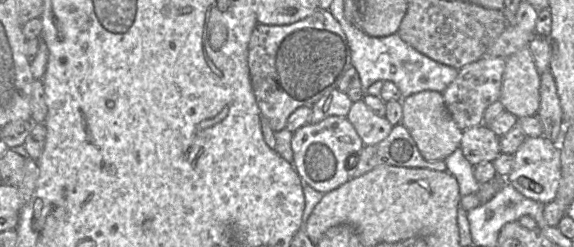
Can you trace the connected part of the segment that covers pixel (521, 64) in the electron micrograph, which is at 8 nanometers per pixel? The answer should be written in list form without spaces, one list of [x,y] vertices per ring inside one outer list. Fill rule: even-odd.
[[[528,47],[506,58],[499,101],[515,117],[535,116],[540,105],[540,74]]]

